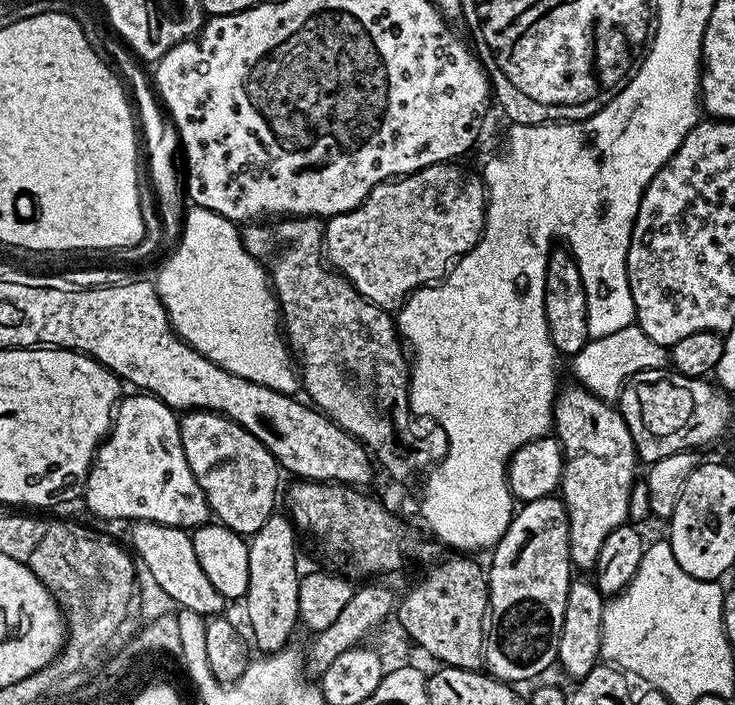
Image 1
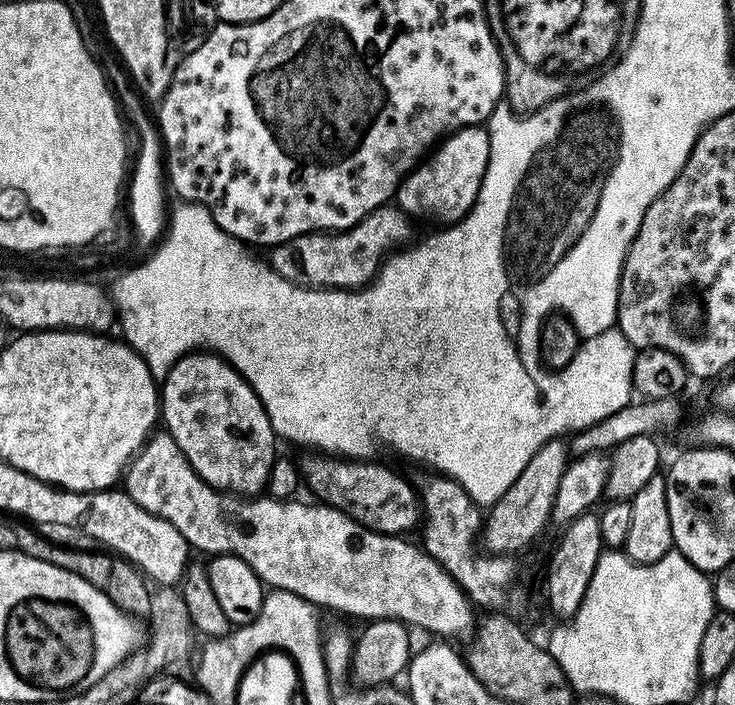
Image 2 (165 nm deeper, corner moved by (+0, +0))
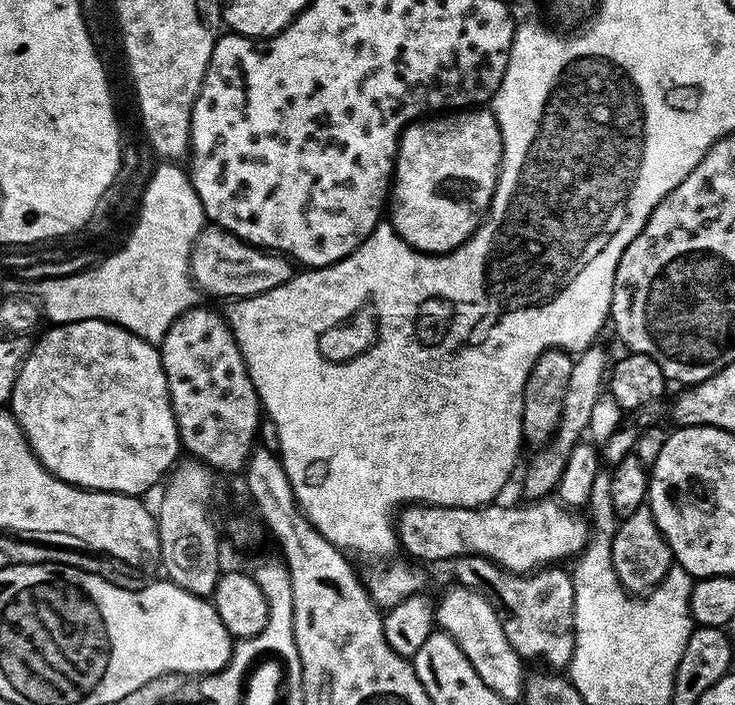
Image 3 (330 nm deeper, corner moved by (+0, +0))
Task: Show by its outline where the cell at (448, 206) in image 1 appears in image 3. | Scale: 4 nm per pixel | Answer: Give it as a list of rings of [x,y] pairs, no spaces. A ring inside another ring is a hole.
[[[209,223],[192,241],[192,253],[188,270],[193,284],[201,293],[217,296],[223,302],[242,300],[245,296],[257,296],[282,286],[294,275],[294,264],[289,257],[248,244],[242,238],[230,234],[225,228]]]

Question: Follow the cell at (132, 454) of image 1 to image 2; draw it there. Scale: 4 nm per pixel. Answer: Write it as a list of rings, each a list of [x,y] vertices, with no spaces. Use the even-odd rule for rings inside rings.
[[[166,430],[153,431],[140,451],[132,457],[122,477],[122,488],[128,497],[138,502],[142,510],[169,520],[174,530],[178,530],[178,534],[182,534],[182,538],[186,538],[195,551],[197,548],[212,556],[242,558],[242,562],[246,562],[269,589],[300,595],[317,609],[333,608],[336,612],[357,616],[363,622],[399,620],[413,629],[425,628],[433,632],[436,638],[467,637],[473,631],[472,601],[465,596],[458,582],[452,580],[452,575],[423,547],[416,545],[415,548],[408,538],[400,534],[386,536],[383,532],[370,530],[342,510],[331,508],[323,502],[303,504],[299,498],[245,498],[219,492],[205,484],[204,479],[192,469],[186,454],[178,450],[178,442],[174,442]]]

